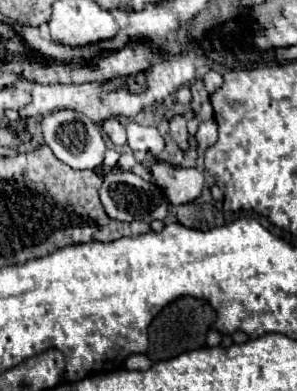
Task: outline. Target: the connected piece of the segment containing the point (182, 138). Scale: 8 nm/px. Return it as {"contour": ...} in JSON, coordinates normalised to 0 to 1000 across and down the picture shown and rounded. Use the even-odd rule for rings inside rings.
{"contour":[[[589,294],[589,299],[569,309],[569,320],[576,320],[576,345],[582,345],[582,355],[596,361],[603,381],[616,381],[616,386],[636,381],[636,340],[630,340],[630,320],[623,320],[623,315],[630,315],[630,309],[623,309],[616,294]]]}

